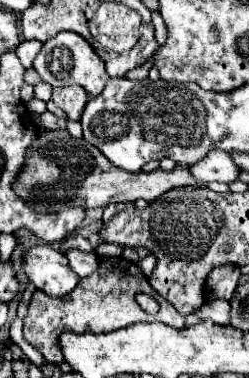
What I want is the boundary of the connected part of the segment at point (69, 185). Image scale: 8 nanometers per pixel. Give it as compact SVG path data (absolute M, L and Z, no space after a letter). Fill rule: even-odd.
M48 131L38 133L38 139L32 143L24 171L18 177L16 193L26 199L26 203L36 211L54 213L66 207L106 207L110 203L124 203L124 201L136 201L146 199L154 201L160 195L164 195L170 189L178 187L204 187L204 183L198 183L190 175L188 167L176 165L172 171L156 169L152 173L128 173L118 167L114 167L94 145L86 143L84 139L70 137L68 131Z

